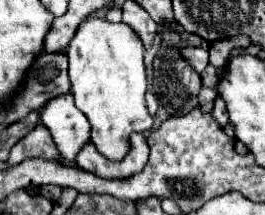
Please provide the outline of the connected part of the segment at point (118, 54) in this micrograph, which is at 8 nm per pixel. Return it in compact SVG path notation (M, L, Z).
M86 16L68 46L70 82L76 106L86 114L92 126L90 140L110 160L122 160L128 152L128 136L152 128L152 116L146 110L146 72L142 38L124 22Z

